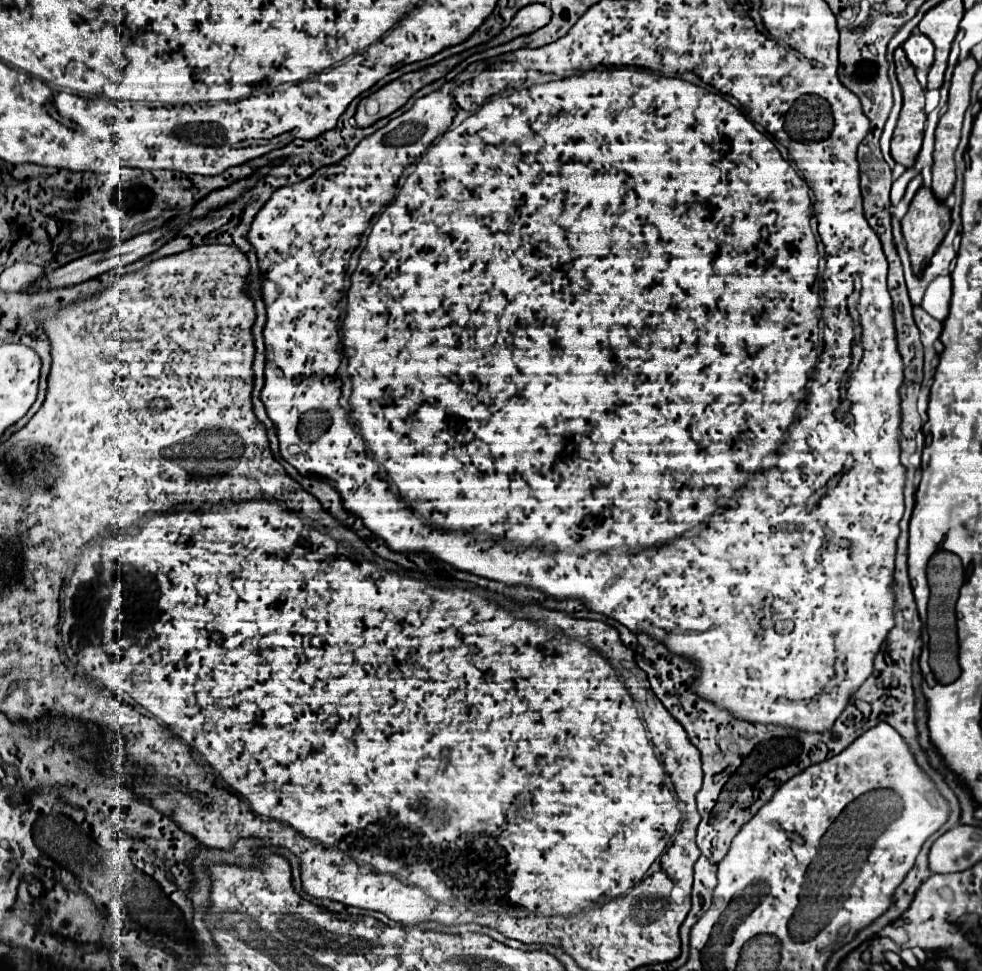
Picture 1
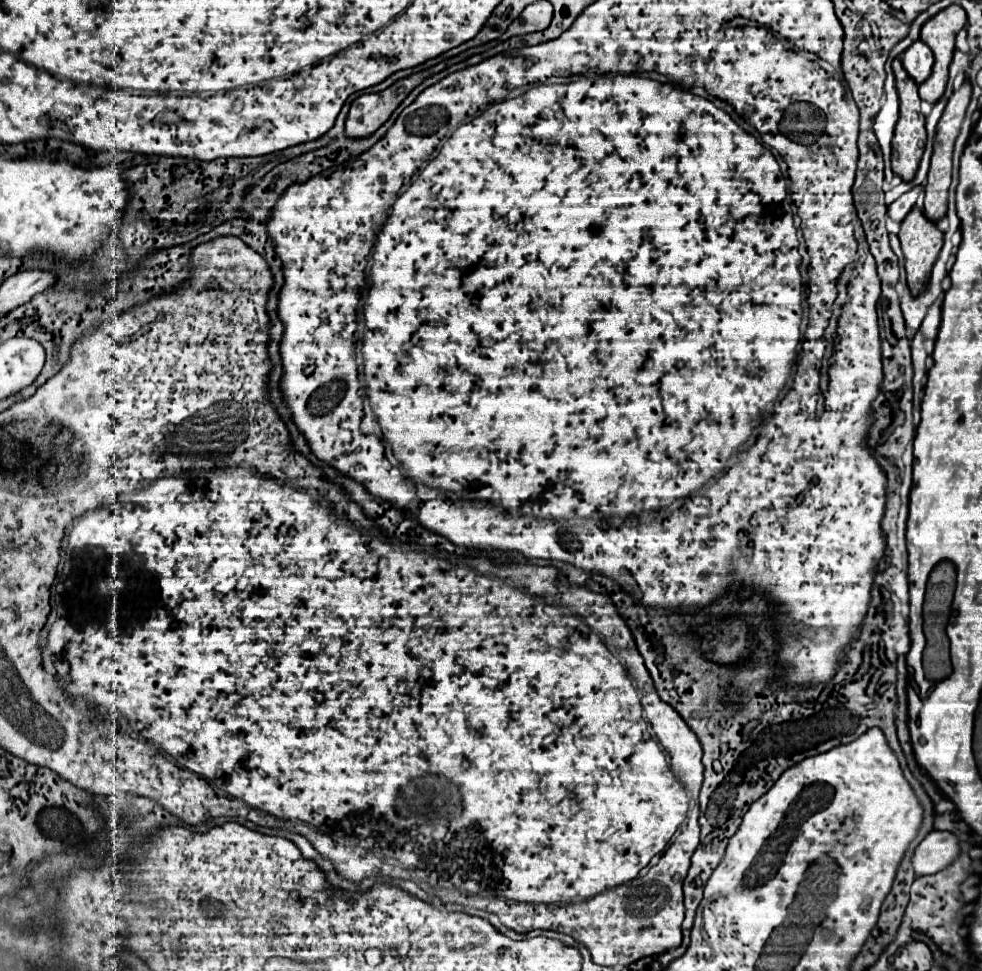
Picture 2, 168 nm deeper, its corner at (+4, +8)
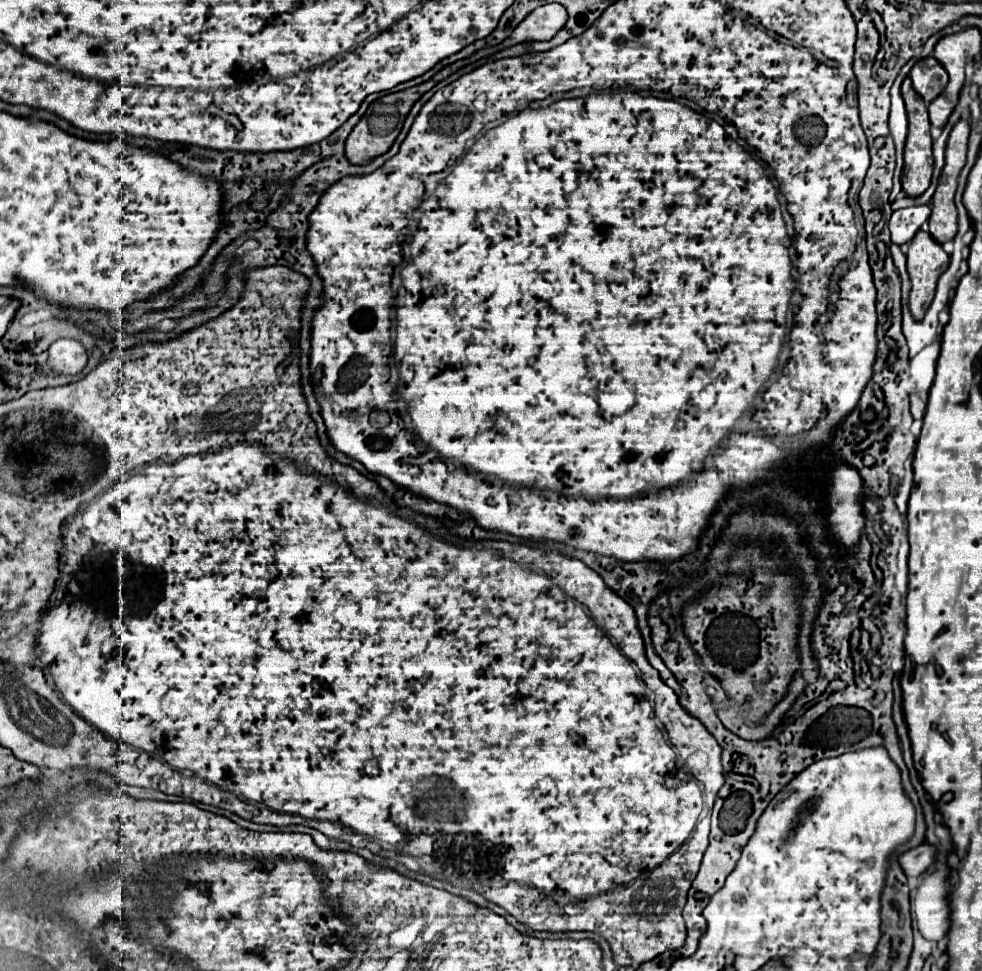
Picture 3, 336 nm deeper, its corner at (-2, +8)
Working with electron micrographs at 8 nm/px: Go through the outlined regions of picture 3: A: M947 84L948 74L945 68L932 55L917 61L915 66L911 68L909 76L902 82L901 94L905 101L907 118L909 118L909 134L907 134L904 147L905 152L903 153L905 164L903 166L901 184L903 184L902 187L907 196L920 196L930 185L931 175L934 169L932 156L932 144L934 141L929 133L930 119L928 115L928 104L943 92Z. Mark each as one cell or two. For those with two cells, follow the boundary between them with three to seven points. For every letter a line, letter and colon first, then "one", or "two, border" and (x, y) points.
A: two, border (909, 76), (912, 87), (927, 104)

